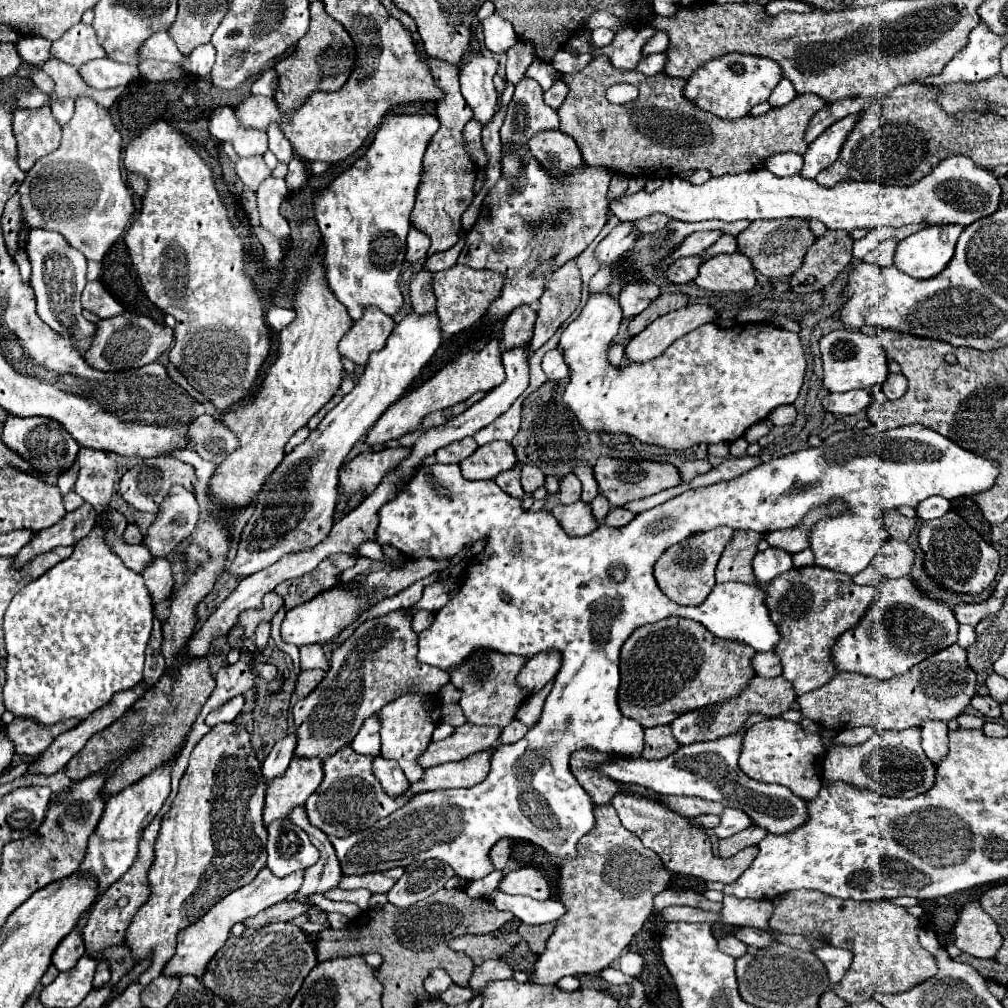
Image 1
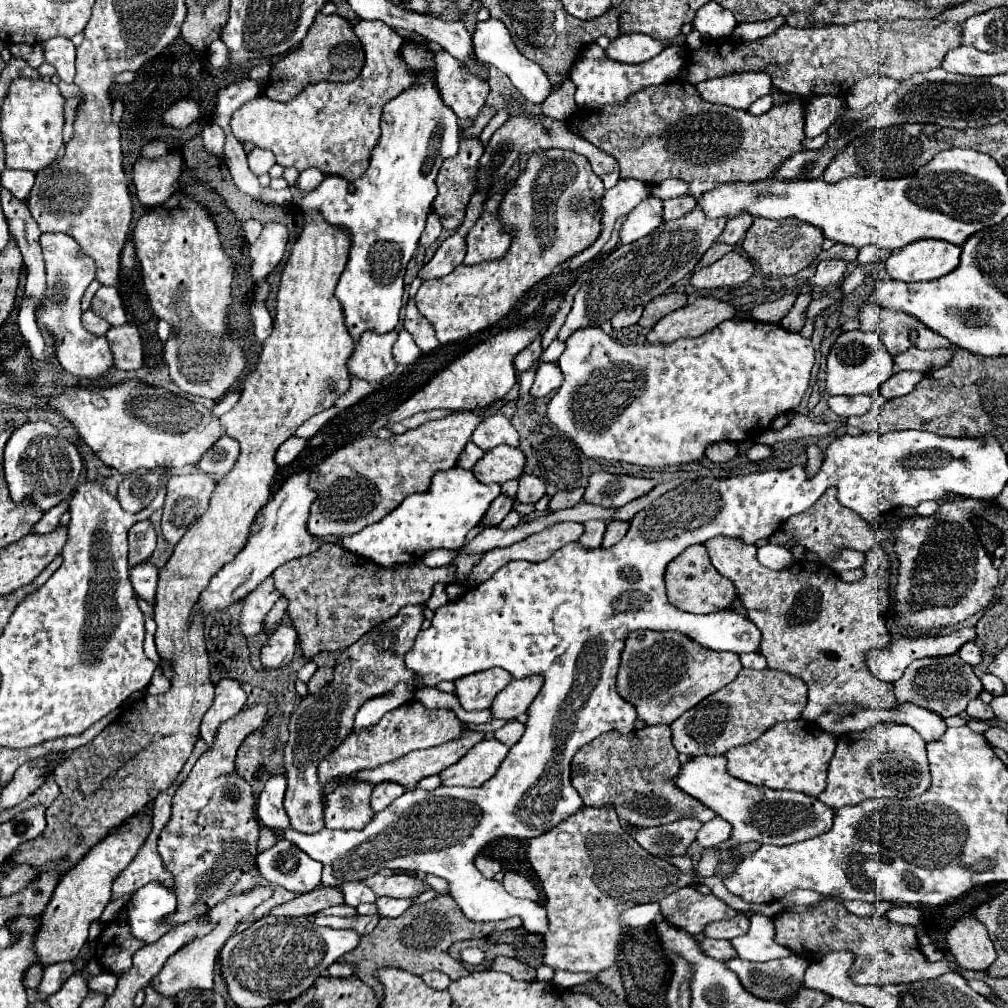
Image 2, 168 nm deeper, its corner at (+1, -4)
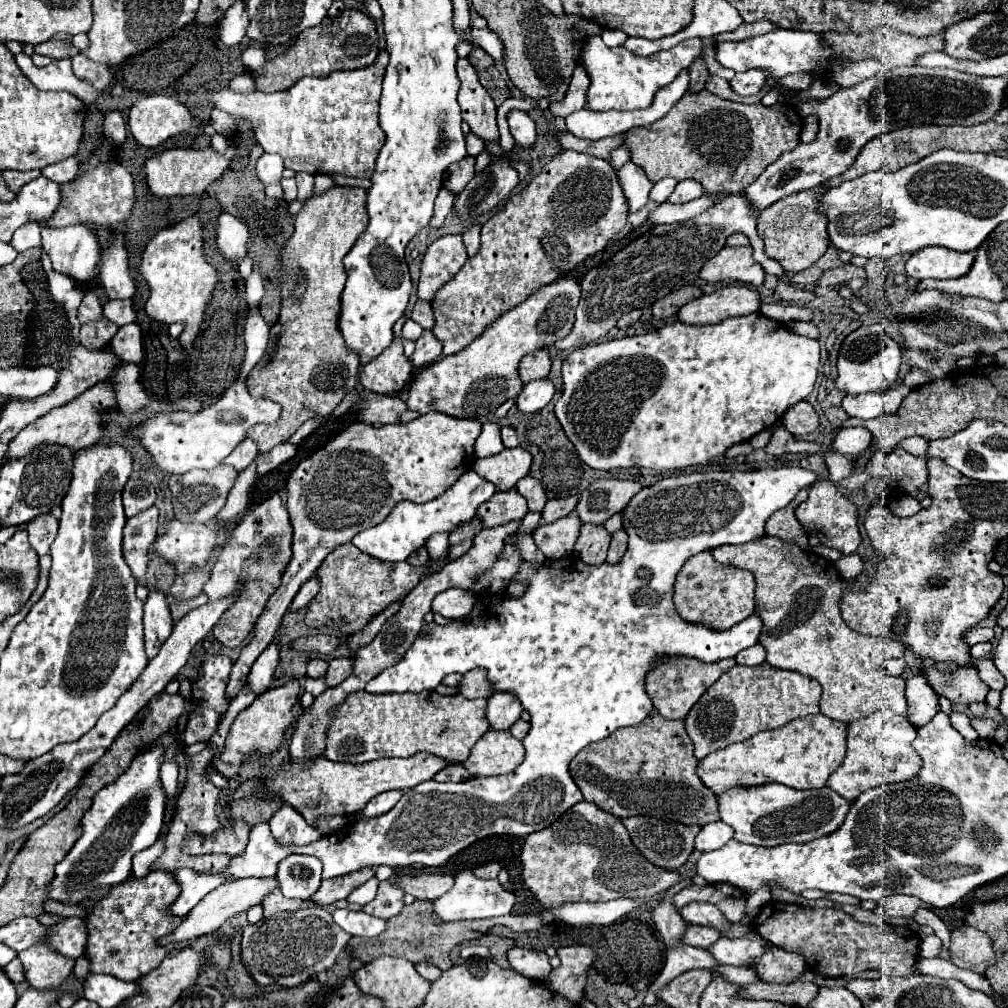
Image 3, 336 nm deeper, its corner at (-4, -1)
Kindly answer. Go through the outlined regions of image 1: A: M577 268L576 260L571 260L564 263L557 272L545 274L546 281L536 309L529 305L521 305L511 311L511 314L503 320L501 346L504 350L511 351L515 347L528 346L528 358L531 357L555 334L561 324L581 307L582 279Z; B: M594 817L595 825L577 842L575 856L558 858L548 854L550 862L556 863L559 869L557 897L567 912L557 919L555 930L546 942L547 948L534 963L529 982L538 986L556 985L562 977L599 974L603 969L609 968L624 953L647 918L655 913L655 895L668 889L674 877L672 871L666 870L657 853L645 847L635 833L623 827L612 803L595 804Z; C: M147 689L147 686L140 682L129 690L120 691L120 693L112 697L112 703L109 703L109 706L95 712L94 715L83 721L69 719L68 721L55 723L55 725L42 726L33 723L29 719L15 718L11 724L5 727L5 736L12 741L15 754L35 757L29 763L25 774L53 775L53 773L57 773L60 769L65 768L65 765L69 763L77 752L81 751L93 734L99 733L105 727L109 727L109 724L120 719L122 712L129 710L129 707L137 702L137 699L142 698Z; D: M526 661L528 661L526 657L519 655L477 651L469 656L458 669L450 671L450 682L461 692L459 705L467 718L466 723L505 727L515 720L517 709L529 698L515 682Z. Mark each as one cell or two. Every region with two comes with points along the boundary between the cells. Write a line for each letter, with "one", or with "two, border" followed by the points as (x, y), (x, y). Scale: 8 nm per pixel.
A: two, border (536, 309), (537, 315), (533, 325), (533, 335), (528, 346)
B: one
C: two, border (80, 722), (73, 728), (59, 734), (39, 755), (34, 756)
D: one

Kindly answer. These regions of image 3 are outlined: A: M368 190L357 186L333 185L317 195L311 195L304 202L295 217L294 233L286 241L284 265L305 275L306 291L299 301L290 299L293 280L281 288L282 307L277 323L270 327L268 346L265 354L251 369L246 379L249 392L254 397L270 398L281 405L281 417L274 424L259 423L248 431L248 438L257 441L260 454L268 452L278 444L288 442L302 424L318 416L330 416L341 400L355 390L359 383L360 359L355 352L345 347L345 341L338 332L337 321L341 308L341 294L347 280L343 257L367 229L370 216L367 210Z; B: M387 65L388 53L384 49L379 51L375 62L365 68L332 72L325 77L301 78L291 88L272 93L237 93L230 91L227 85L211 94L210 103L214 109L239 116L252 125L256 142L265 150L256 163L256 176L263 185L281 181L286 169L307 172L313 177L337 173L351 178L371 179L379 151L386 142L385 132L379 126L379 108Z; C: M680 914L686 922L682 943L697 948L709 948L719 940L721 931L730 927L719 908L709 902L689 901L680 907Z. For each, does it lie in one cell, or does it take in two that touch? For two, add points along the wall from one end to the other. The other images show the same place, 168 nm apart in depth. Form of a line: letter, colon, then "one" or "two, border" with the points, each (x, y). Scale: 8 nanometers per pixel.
A: one
B: two, border (265, 153), (276, 153), (286, 168)
C: two, border (686, 923), (704, 924), (714, 927), (720, 932)

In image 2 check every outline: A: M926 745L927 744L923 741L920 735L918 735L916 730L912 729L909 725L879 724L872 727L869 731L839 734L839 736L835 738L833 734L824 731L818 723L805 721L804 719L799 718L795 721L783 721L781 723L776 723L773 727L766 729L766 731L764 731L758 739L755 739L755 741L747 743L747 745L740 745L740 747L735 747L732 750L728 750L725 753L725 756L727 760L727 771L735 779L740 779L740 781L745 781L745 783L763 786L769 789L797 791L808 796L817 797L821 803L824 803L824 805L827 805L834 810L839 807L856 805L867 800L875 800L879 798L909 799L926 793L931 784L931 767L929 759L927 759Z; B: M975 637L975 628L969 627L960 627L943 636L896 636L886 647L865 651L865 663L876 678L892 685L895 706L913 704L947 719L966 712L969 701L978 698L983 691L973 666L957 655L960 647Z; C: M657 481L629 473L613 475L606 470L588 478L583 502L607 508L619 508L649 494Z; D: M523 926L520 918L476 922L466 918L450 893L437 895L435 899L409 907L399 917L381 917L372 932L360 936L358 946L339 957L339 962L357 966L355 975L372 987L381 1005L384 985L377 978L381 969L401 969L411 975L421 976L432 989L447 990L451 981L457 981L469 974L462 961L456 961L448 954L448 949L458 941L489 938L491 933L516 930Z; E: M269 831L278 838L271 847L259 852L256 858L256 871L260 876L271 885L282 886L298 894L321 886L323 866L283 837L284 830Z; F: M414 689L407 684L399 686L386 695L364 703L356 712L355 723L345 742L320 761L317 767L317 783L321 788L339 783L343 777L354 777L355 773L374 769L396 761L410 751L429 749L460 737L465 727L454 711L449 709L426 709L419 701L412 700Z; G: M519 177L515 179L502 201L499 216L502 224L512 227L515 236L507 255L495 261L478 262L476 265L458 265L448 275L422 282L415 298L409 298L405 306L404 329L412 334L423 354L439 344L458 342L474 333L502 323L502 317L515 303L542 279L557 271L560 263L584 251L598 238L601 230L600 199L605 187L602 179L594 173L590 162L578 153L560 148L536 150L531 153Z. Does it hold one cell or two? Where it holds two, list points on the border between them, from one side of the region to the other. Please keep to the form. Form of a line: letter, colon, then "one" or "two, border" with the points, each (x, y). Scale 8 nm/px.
A: two, border (837, 738), (832, 756), (826, 767), (825, 786), (818, 797)
B: two, border (956, 654), (927, 656), (914, 660), (896, 680), (890, 683)
C: one
D: two, border (420, 975), (427, 970), (439, 970), (451, 980)
E: one
F: two, border (411, 699), (389, 710), (373, 726), (367, 729), (352, 730)
G: two, border (415, 297), (417, 308), (433, 327), (434, 336), (439, 343)

